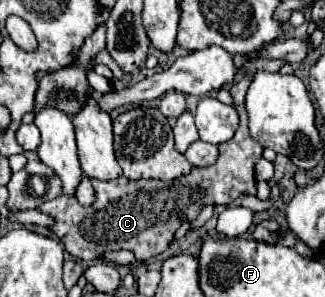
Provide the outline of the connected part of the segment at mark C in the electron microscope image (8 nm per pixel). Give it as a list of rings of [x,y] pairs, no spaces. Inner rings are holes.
[[[249,60],[245,76],[231,84],[231,96],[239,112],[241,124],[231,140],[219,146],[219,160],[209,168],[193,168],[187,176],[161,182],[161,180],[129,180],[125,176],[101,182],[91,180],[95,188],[95,202],[91,206],[79,204],[75,196],[59,196],[51,202],[41,204],[37,210],[53,216],[53,228],[49,228],[65,246],[65,250],[83,262],[103,258],[111,250],[131,250],[137,260],[149,260],[169,248],[175,232],[185,220],[197,218],[201,208],[207,204],[231,204],[241,194],[255,194],[255,162],[261,158],[263,146],[257,144],[247,130],[245,92],[255,72],[277,72],[283,66],[281,60]]]

